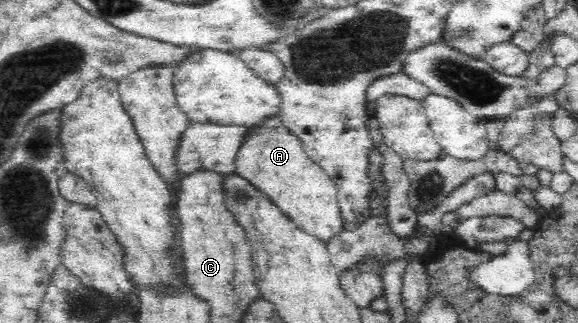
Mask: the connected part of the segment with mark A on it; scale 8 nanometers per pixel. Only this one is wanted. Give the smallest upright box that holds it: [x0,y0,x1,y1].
[235,127,346,243]

